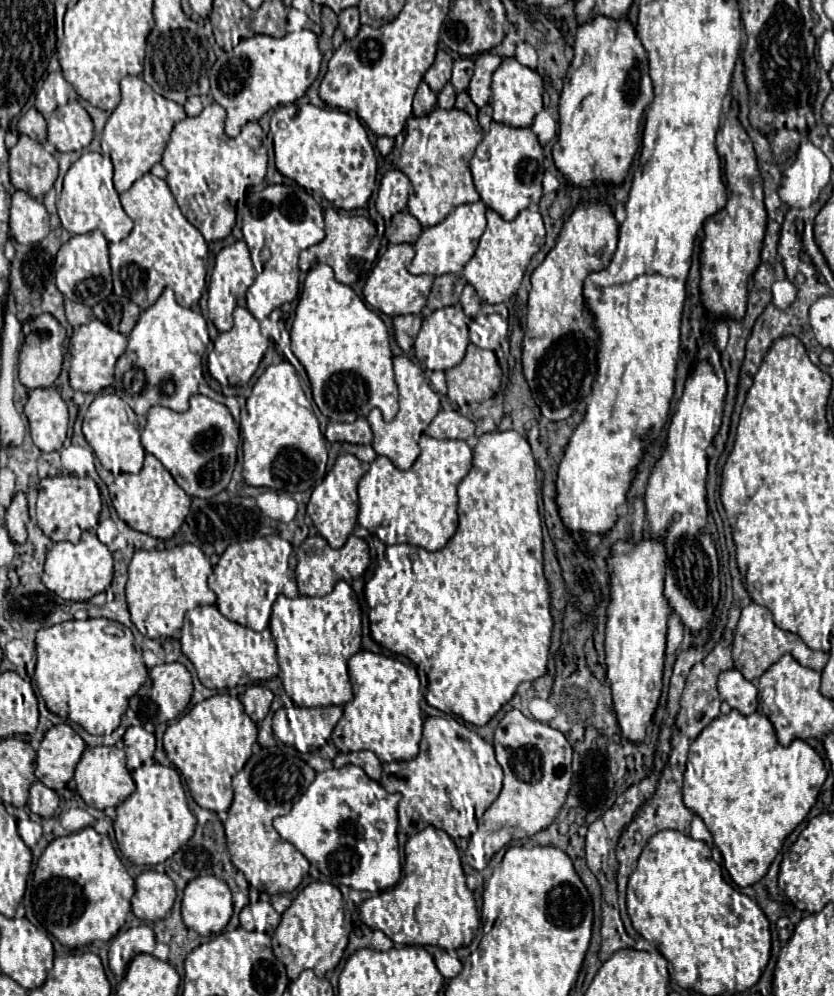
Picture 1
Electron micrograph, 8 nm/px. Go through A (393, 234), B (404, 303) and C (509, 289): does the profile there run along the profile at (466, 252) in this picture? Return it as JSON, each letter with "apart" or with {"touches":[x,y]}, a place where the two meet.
{"A":{"touches":[418,237]},"B":{"touches":[410,264]},"C":{"touches":[478,241]}}

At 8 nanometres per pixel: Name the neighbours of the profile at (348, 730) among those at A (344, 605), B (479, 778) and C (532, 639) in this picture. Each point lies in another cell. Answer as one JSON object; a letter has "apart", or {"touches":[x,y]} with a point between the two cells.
{"A":{"touches":[349,678]},"B":{"touches":[418,750]},"C":{"touches":[419,680]}}

